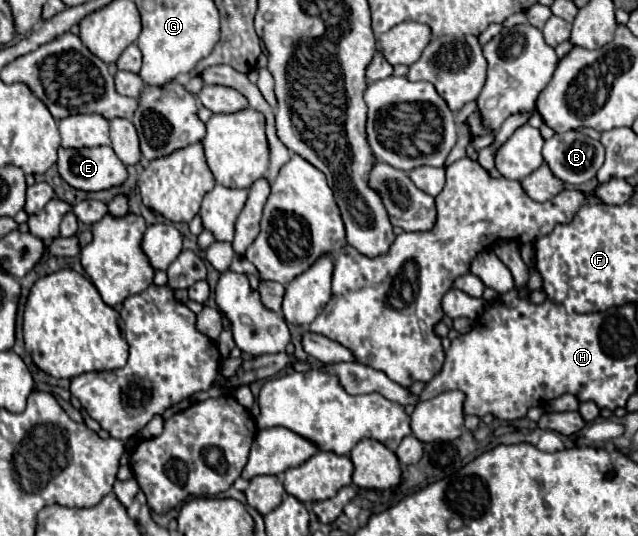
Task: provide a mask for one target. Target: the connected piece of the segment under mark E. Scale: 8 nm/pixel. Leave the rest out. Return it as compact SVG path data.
M110 146L58 148L58 172L72 188L100 192L126 182L126 166Z

